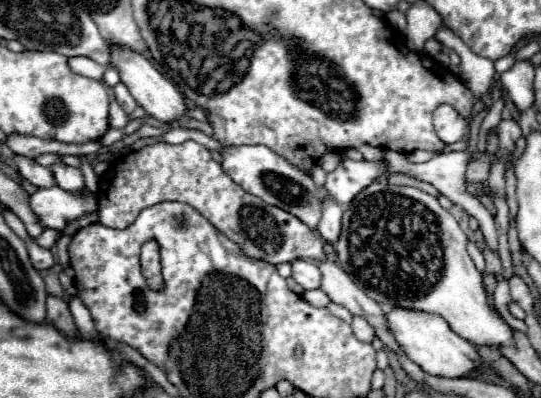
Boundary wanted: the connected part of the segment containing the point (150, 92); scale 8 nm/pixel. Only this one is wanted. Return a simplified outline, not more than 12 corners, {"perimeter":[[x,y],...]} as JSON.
{"perimeter":[[111,46],[111,66],[149,116],[173,124],[183,96],[143,54]]}

